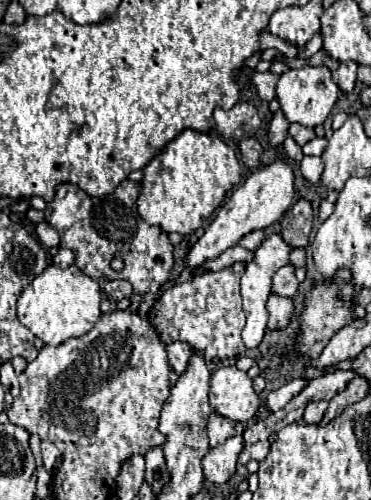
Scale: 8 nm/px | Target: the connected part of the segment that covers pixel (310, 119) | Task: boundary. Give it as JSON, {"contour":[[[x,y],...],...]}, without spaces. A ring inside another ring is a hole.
{"contour":[[[303,66],[299,70],[289,70],[281,74],[277,84],[277,98],[281,102],[281,110],[289,122],[297,122],[309,128],[323,124],[329,116],[333,104],[337,102],[339,88],[331,80],[331,70],[327,66]]]}

